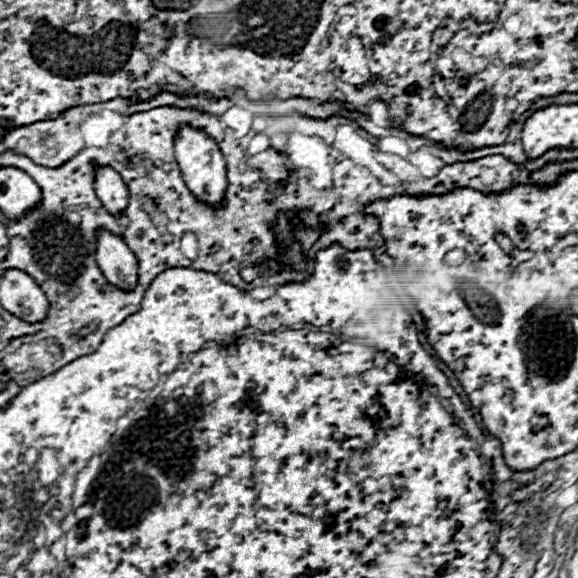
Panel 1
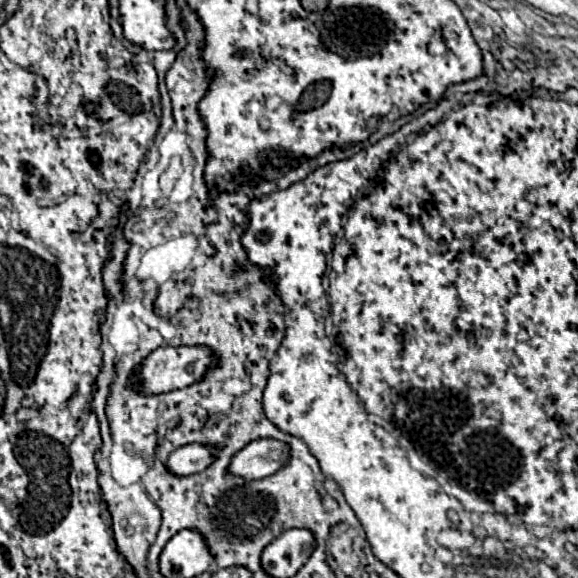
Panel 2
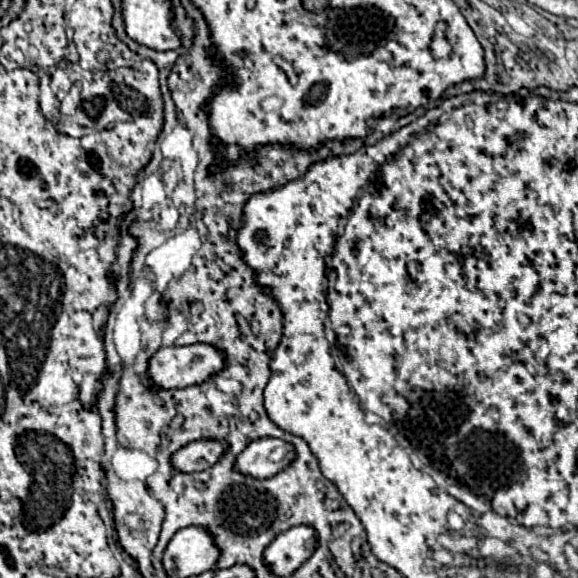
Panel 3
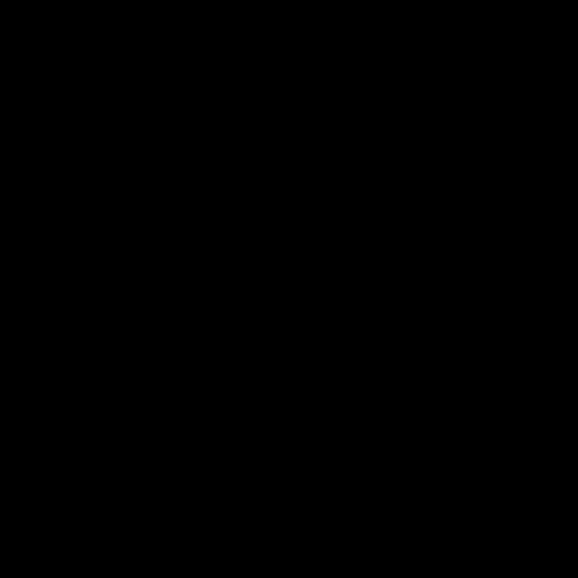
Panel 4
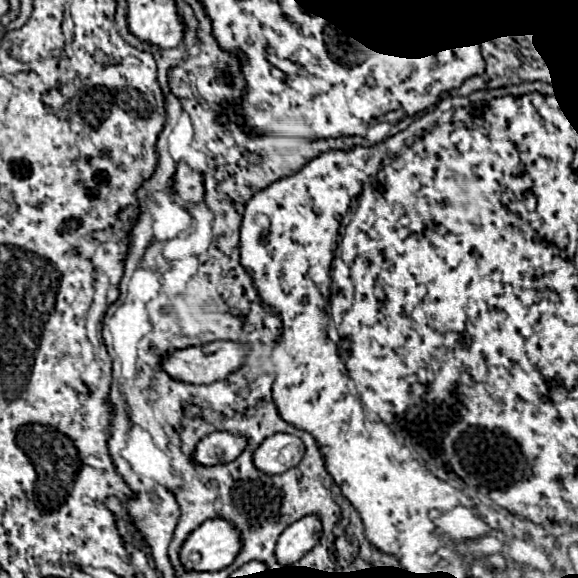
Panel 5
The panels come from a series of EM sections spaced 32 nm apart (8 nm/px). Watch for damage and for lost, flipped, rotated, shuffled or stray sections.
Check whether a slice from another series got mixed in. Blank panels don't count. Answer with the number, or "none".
none

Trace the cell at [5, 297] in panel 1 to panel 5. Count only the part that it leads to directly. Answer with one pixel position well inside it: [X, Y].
[303, 536]

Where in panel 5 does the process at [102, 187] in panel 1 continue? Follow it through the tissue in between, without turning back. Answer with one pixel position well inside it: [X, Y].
[218, 449]

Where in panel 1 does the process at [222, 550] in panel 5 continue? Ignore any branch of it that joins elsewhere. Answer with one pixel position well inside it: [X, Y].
[13, 193]

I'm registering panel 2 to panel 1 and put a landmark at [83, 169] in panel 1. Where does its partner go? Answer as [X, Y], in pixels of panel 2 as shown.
[160, 490]

